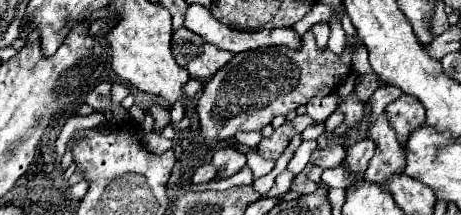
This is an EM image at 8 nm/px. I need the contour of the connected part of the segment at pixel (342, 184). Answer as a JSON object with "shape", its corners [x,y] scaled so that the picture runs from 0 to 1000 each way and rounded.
{"shape":[[[744,772],[705,786],[698,805],[696,837],[714,860],[716,874],[751,879],[768,833],[768,814],[755,805]]]}

